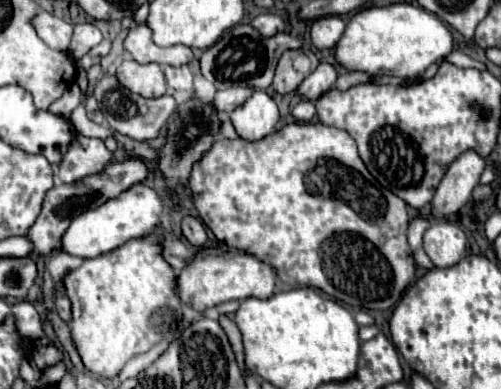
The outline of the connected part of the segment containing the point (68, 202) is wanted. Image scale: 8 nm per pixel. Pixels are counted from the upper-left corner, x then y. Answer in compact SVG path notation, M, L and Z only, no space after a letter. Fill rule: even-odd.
M126 157L124 161L110 161L104 167L104 171L100 171L98 175L84 177L76 183L62 183L62 185L52 187L44 197L42 213L38 215L36 223L28 231L28 237L34 241L34 253L48 255L50 251L58 249L60 243L62 243L62 235L66 233L74 215L80 215L82 211L100 207L108 199L114 199L122 191L128 191L132 185L142 183L146 177L148 177L148 165L140 157Z

